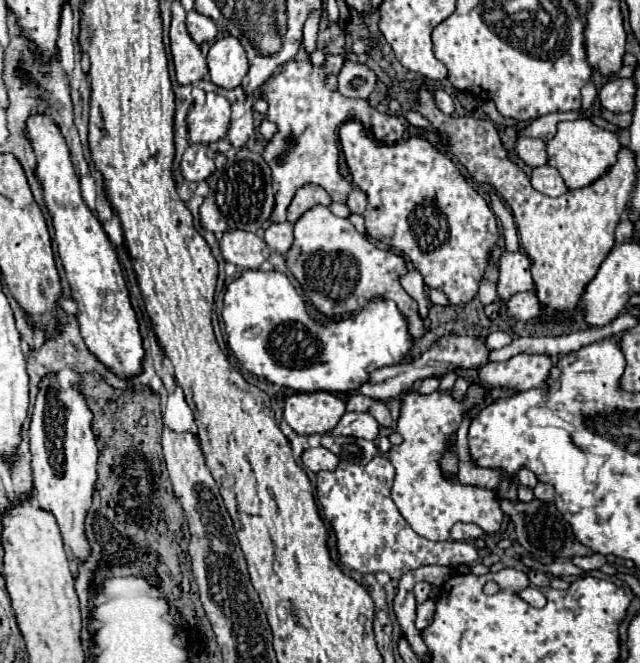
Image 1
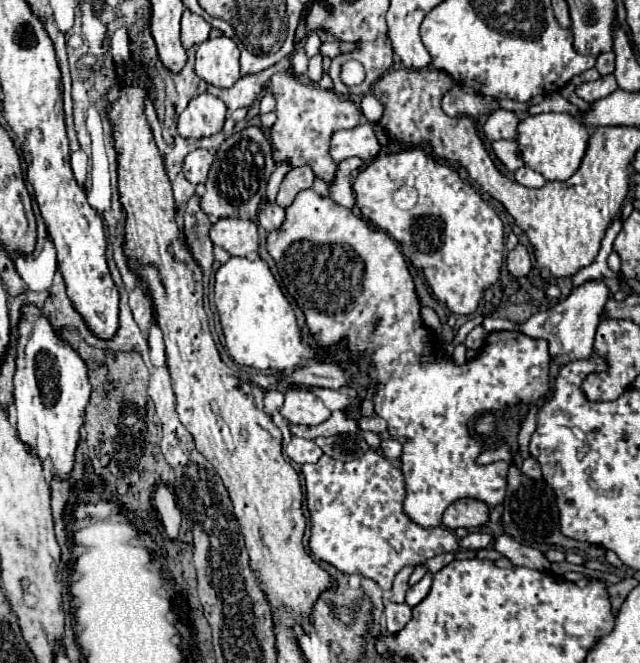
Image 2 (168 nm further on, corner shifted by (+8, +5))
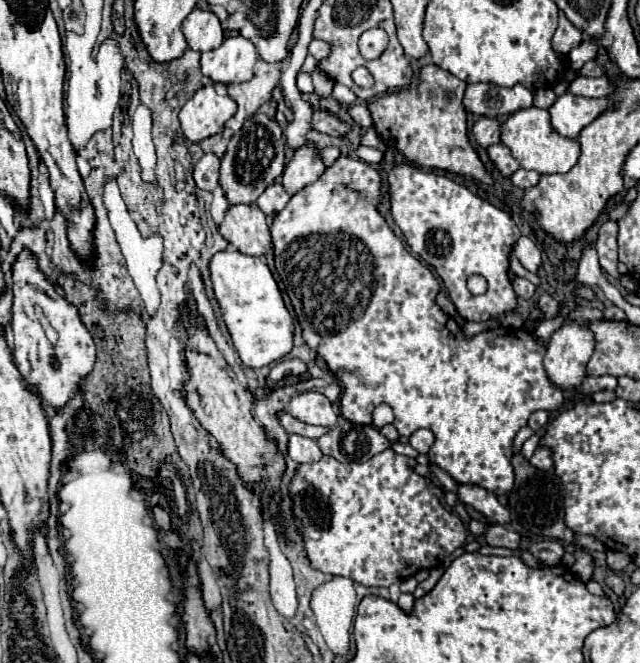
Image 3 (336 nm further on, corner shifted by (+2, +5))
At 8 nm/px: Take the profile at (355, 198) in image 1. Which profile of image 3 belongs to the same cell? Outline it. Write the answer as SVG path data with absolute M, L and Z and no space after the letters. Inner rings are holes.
M373 127L365 129L365 133L361 135L361 145L365 145L365 147L375 147L375 149L379 149L379 151L385 151L385 149L387 149L385 143L379 139L379 135L377 135L377 131L375 131Z

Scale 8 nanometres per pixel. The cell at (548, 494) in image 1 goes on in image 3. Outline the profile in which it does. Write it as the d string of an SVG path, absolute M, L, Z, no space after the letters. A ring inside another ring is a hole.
M537 447L537 451L533 453L533 457L529 459L529 463L533 463L533 467L541 467L543 471L551 469L553 467L553 461L551 461L551 451L547 447Z

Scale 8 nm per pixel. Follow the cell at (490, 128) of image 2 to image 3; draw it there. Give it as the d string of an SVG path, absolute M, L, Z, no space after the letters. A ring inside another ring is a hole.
M481 117L473 127L475 139L479 145L489 147L493 143L501 143L501 121L491 117Z

